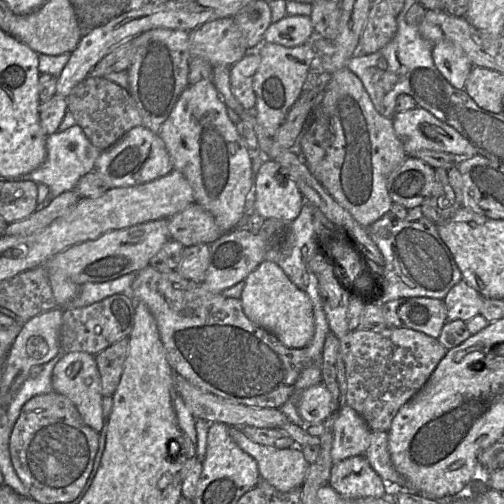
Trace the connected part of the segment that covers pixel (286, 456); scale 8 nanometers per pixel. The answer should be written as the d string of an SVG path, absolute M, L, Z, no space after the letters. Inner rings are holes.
M229 426L228 431L235 443L251 455L258 464L261 479L281 492L301 488L309 463L301 448L275 448L250 440L241 428Z

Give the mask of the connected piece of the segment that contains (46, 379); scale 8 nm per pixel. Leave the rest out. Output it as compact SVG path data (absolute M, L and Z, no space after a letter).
M60 349L58 354L43 365L43 370L36 378L28 377L21 385L16 395L6 408L8 421L13 428L23 405L32 397L53 392L51 376L57 362L66 353Z

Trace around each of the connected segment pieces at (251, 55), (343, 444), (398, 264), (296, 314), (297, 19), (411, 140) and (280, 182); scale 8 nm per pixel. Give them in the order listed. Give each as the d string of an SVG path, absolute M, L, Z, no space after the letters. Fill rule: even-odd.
M251 50L230 67L230 83L233 95L247 111L253 111L256 97L253 91L253 77L260 65L257 50Z
M345 405L334 422L333 464L351 456L364 455L369 447L370 433L371 430L358 413Z
M420 206L409 209L403 220L397 219L388 211L366 227L366 231L384 258L384 271L381 276L384 283L383 302L413 297L443 300L449 290L462 279L451 252L437 232L437 226L422 214Z
M264 260L244 281L240 300L245 315L254 324L273 333L288 348L304 348L311 342L315 331L312 303L278 264Z
M285 15L284 18L269 25L265 31L263 42L294 47L309 43L314 34L310 16Z
M422 107L395 113L392 122L407 156L415 156L422 149L450 153L457 159L476 154L471 143L455 128Z
M267 159L262 163L256 175L255 186L254 210L260 218L274 218L291 223L300 214L304 197L296 183L283 173L280 164L275 160Z

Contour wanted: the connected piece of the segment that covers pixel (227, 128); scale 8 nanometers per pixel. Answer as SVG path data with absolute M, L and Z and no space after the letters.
M212 80L189 84L179 96L158 133L170 155L174 169L180 171L194 192L195 203L208 210L223 233L237 227L245 216L246 195L253 184L251 151L228 116L228 108Z

